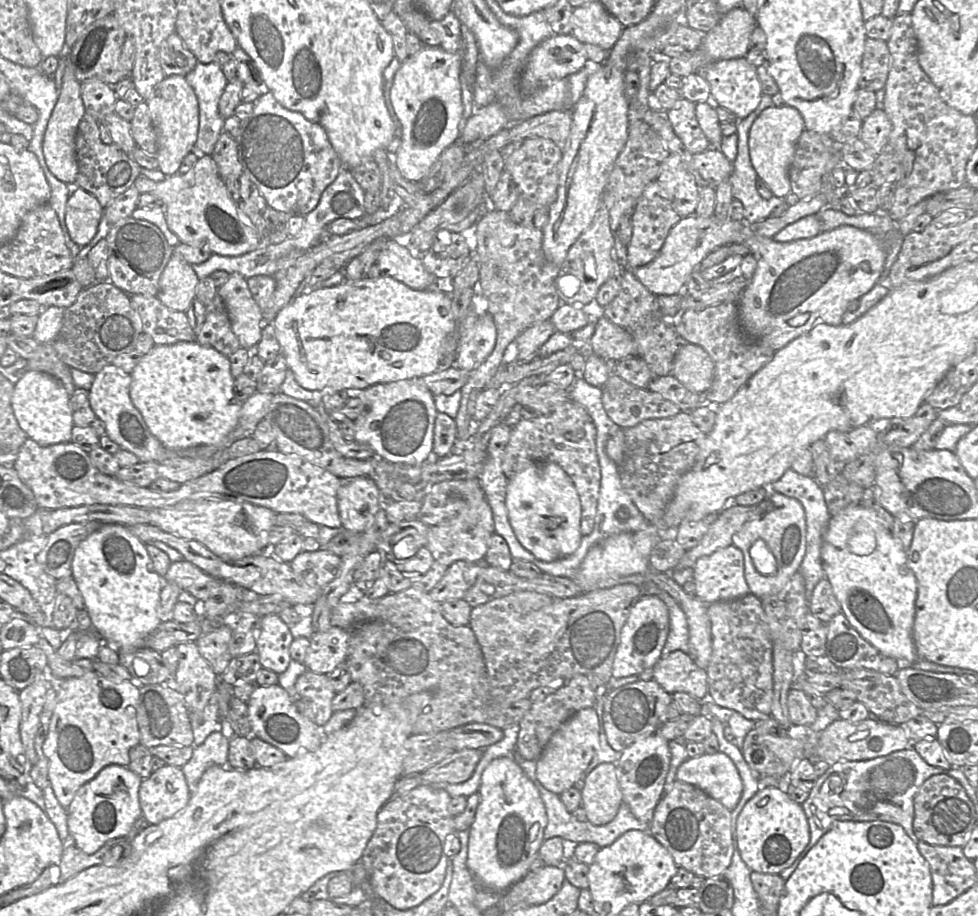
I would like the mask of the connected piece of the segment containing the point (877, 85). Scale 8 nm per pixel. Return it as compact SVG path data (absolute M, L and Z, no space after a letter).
M867 38L859 89L876 93L885 88L889 72L890 52L887 42Z

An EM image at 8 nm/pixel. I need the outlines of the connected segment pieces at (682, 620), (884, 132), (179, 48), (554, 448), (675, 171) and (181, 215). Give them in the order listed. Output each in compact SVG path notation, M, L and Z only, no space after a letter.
M641 583L641 590L644 594L656 595L667 606L669 613L669 633L661 652L661 657L666 657L673 651L680 650L690 653L689 631L687 618L678 603L665 591L656 586L648 586Z
M875 109L863 121L859 139L878 156L889 143L892 123L883 109Z
M175 31L160 45L160 65L166 76L186 76L197 65L195 55L186 47L181 37Z
M569 400L549 416L521 419L514 425L504 450L503 473L510 479L538 462L554 462L570 476L581 502L581 534L591 534L600 496L601 470L596 451L596 427L581 404Z
M669 154L663 162L657 181L681 218L695 214L699 202L699 187L678 155Z
M202 155L185 174L177 173L161 182L140 175L134 185L140 194L151 193L162 200L167 226L181 243L205 245L212 253L223 256L245 254L257 249L261 243L256 231L239 216L237 203L228 196L217 164L210 155Z

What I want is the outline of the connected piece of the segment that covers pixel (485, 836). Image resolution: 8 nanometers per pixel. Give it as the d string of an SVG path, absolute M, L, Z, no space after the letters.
M510 756L494 759L484 770L479 805L470 827L467 867L491 890L504 893L522 880L538 858L544 839L547 813L540 792Z

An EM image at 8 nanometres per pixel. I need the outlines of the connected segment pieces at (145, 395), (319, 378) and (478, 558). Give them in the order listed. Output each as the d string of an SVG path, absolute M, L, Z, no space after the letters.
M197 341L155 344L143 354L130 376L131 401L141 413L151 434L166 448L182 450L202 444L216 445L237 426L238 415L244 401L240 401L235 394L235 378L230 372L228 356L213 347L206 347Z
M380 276L374 279L346 279L332 287L314 287L308 293L300 293L275 316L272 324L276 338L280 344L288 369L295 376L297 383L311 391L337 392L343 389L366 389L380 383L395 382L410 378L421 378L442 368L442 344L445 338L454 330L451 297L447 281L437 281L438 289L414 290L404 283L390 277Z
M486 498L463 509L457 516L441 524L429 526L426 548L435 561L451 566L457 561L483 562L490 539L495 533L492 509Z

